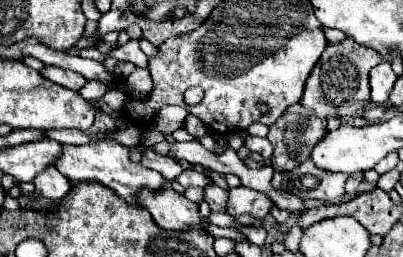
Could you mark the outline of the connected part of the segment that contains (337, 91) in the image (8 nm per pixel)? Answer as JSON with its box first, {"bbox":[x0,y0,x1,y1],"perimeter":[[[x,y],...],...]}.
{"bbox":[300,37,380,119],"perimeter":[[[348,37],[338,45],[328,45],[306,81],[300,105],[312,109],[320,119],[330,119],[330,117],[346,119],[362,115],[366,111],[364,107],[370,103],[368,73],[378,63],[380,59],[378,53],[374,53],[374,49],[362,47]]]}

